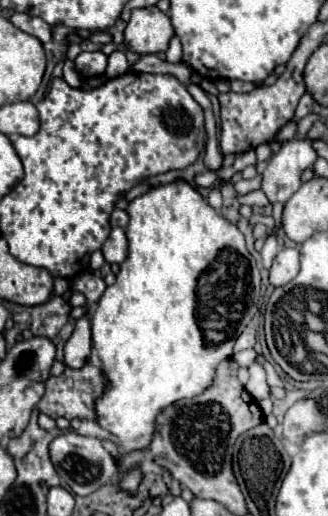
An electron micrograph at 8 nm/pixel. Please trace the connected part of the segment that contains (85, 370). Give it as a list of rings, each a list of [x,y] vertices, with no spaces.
[[[93,354],[91,360],[75,370],[75,368],[65,368],[63,374],[59,376],[49,376],[49,380],[45,382],[45,394],[37,404],[37,410],[41,414],[53,416],[53,418],[79,418],[79,420],[97,420],[95,414],[95,404],[97,404],[97,396],[101,396],[101,392],[105,392],[105,376],[101,376],[101,360]]]

